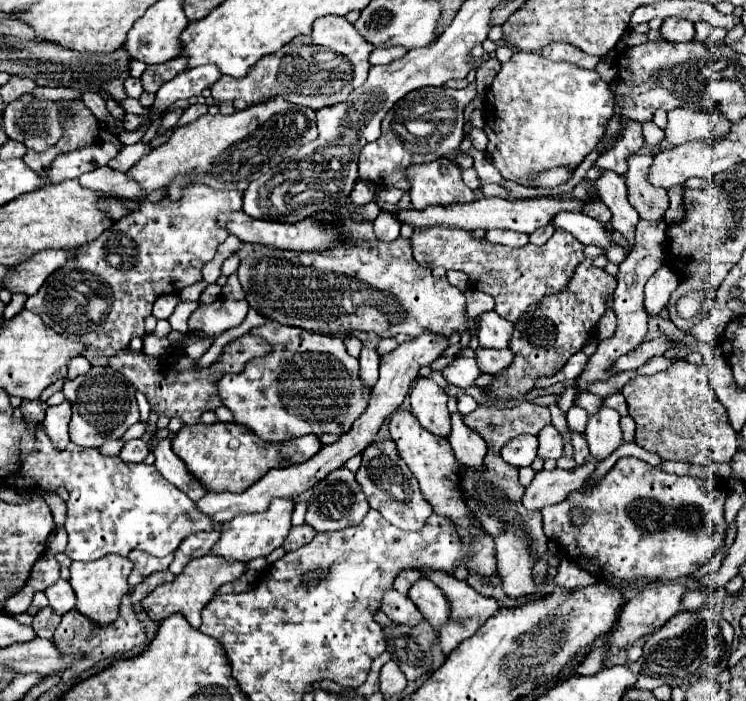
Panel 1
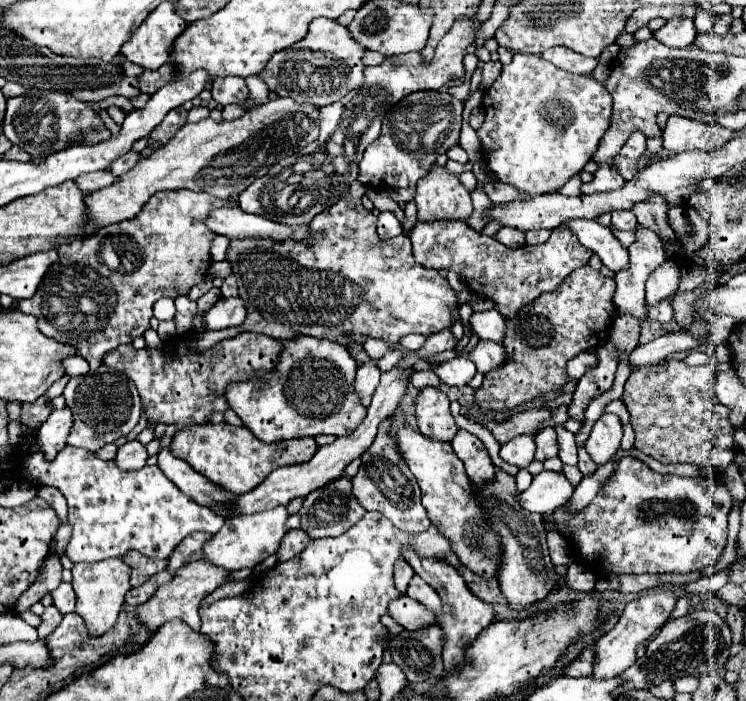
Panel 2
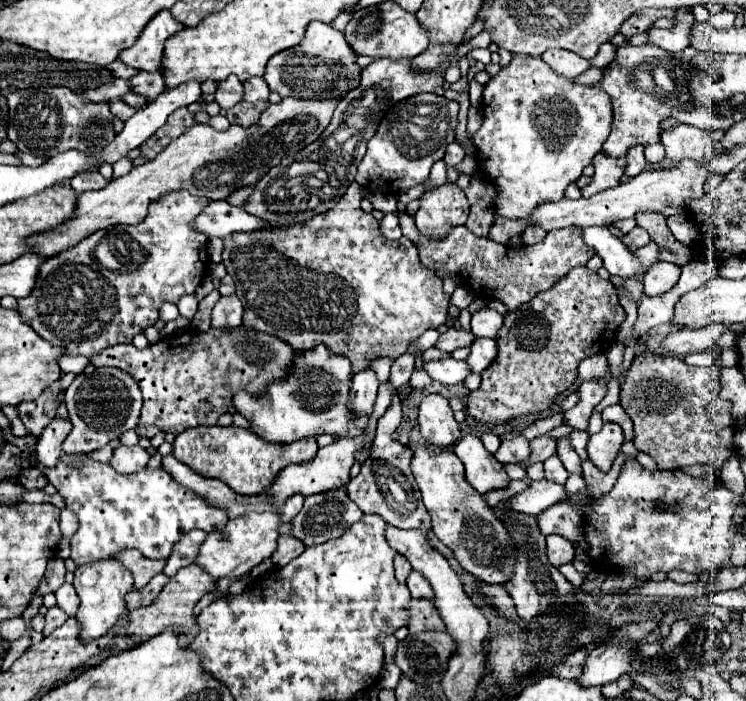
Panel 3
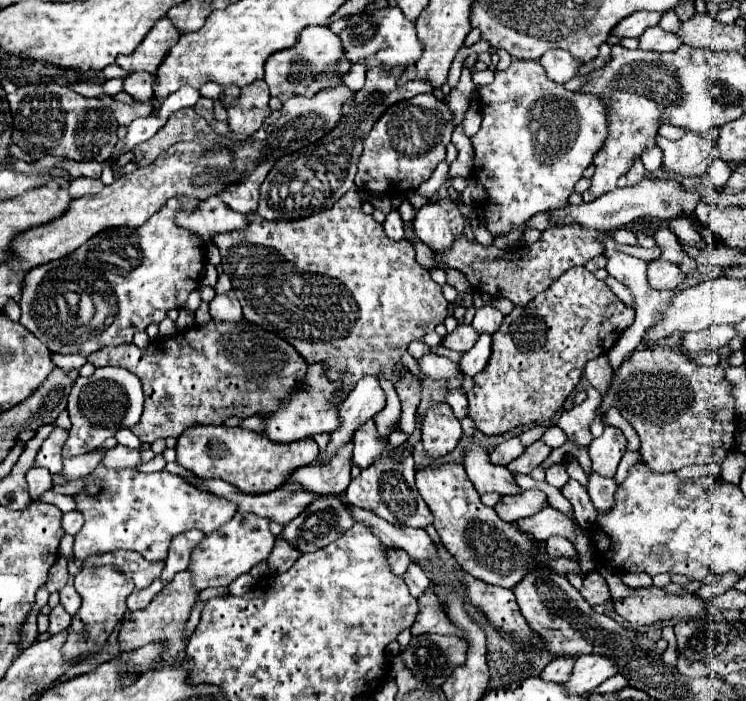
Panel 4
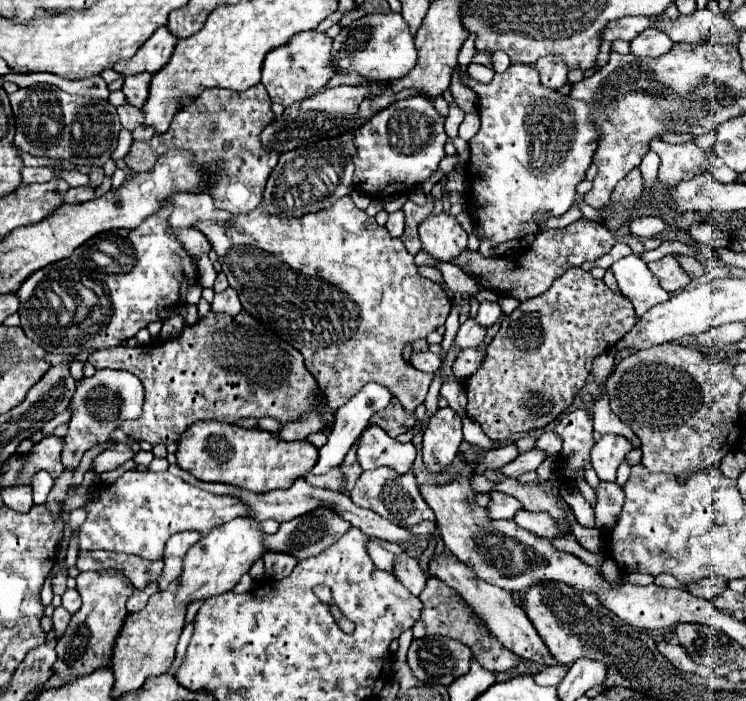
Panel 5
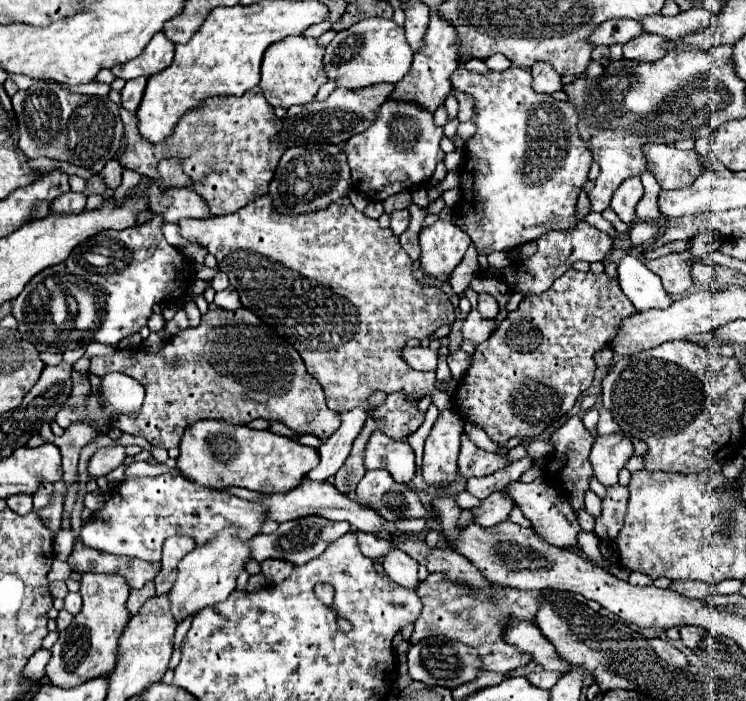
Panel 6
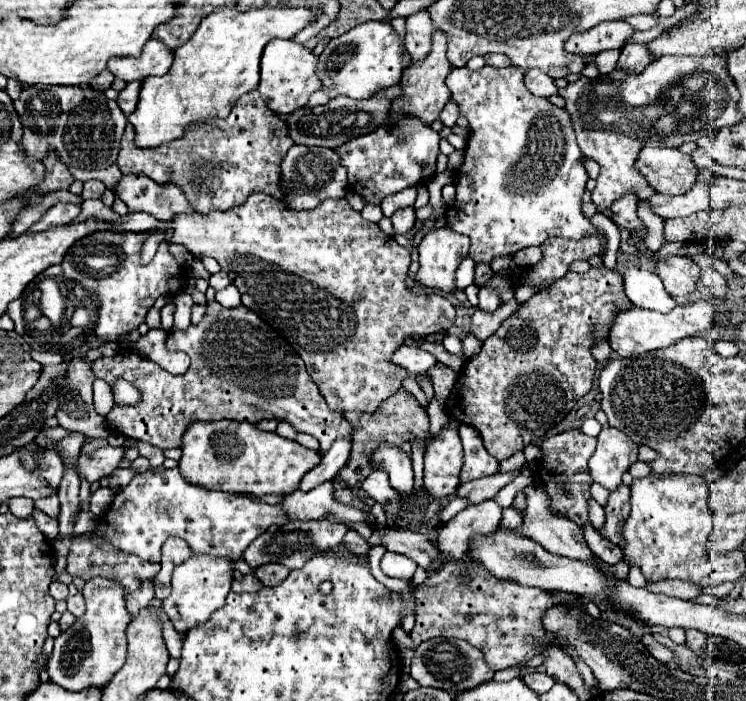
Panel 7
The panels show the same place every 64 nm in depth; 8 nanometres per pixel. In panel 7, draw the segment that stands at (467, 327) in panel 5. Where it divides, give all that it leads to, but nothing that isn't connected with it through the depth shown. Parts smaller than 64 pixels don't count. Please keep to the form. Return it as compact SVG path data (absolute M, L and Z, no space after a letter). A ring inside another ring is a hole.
M512 298L510 302L502 304L496 312L480 312L480 310L476 310L476 312L470 316L470 328L468 328L468 332L470 332L472 336L476 336L478 340L484 342L488 336L492 336L492 334L496 332L498 324L504 322L508 314L512 314L512 312L518 310L518 306L520 306L520 304Z

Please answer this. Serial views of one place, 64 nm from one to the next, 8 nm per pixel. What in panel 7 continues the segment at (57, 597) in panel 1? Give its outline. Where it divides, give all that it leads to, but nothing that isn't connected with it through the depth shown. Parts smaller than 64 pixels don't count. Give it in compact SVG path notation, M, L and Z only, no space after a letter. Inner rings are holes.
M80 592L74 594L74 596L68 596L66 602L68 602L68 612L72 612L74 616L82 616L84 614L84 598L82 598Z

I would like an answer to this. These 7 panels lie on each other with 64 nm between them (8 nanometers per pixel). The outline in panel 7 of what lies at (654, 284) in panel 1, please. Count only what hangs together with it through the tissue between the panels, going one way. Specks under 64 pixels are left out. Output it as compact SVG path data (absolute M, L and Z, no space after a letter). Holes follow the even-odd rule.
M668 256L666 260L656 262L656 274L662 278L664 288L670 296L688 296L696 288L696 280L700 276L700 268L688 256Z

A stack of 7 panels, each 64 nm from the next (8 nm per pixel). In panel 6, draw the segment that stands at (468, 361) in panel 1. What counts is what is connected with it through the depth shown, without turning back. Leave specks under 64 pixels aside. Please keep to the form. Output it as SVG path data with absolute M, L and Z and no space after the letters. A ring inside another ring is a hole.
M404 348L404 360L414 370L436 370L436 352L430 348Z

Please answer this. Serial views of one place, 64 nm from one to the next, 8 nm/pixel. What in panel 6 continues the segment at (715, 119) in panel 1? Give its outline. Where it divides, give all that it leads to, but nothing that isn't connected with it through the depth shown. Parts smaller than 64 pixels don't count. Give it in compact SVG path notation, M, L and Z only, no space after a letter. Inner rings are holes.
M644 144L646 158L654 162L654 176L662 190L676 190L692 184L706 168L698 160L696 150L678 150L668 144Z

